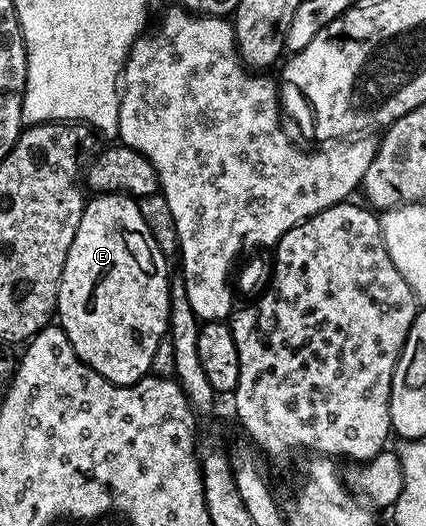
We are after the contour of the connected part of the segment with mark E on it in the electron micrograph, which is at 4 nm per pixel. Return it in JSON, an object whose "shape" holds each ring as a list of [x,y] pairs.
{"shape":[[[97,193],[86,202],[79,229],[75,229],[75,241],[71,241],[71,249],[67,249],[55,315],[75,353],[107,381],[126,387],[150,374],[151,359],[159,351],[160,339],[169,330],[171,274],[168,265],[143,221],[138,200],[124,193]]]}

